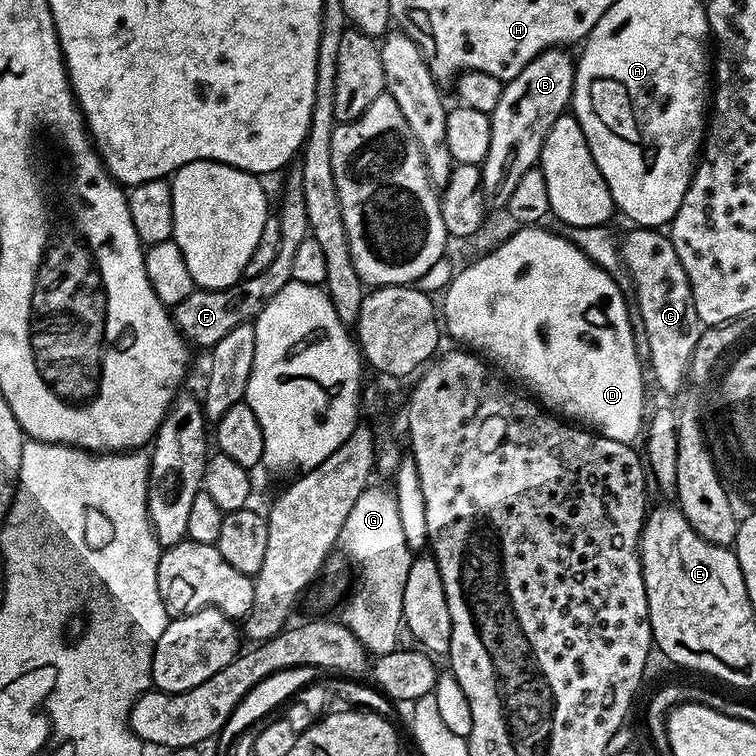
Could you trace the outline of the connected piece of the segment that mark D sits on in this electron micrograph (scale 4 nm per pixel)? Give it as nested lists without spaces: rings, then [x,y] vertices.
[[[520,226],[515,229],[513,236],[508,236],[493,252],[477,258],[473,264],[468,264],[448,284],[444,292],[444,308],[442,304],[442,328],[457,340],[457,345],[487,358],[509,381],[517,380],[519,387],[525,393],[531,394],[547,411],[563,418],[568,422],[575,422],[585,429],[591,430],[599,435],[610,438],[614,442],[632,444],[635,436],[641,435],[645,424],[642,420],[643,408],[643,386],[642,366],[635,350],[634,334],[631,330],[631,320],[628,317],[628,307],[622,298],[622,290],[567,235],[559,236],[556,232],[547,232],[544,226]]]

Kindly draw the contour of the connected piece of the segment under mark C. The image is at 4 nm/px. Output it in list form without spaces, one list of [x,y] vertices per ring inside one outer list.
[[[632,226],[629,229],[619,241],[620,256],[638,294],[638,312],[646,326],[647,344],[650,345],[649,362],[661,390],[675,397],[684,380],[689,379],[690,358],[702,331],[698,310],[694,310],[690,282],[686,270],[682,270],[682,262],[678,262],[671,235],[655,228]]]

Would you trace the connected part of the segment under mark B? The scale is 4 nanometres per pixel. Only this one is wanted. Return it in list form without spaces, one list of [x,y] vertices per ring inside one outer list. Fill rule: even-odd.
[[[563,47],[548,48],[530,62],[512,80],[504,84],[502,98],[498,98],[498,106],[490,114],[490,150],[482,165],[482,182],[484,183],[484,203],[489,209],[507,209],[510,194],[514,194],[514,186],[522,179],[526,170],[537,167],[540,151],[546,142],[546,134],[550,134],[550,126],[565,115],[572,103],[572,87],[576,81],[576,60],[573,53]]]

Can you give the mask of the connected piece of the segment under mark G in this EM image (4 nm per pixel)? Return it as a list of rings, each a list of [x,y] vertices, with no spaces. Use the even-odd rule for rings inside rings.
[[[370,486],[358,494],[358,502],[350,509],[338,541],[343,555],[353,565],[360,567],[360,585],[343,601],[338,620],[345,624],[362,642],[369,653],[377,657],[392,652],[401,643],[402,636],[402,590],[406,590],[406,574],[414,552],[407,545],[398,516],[398,502],[391,491]]]

